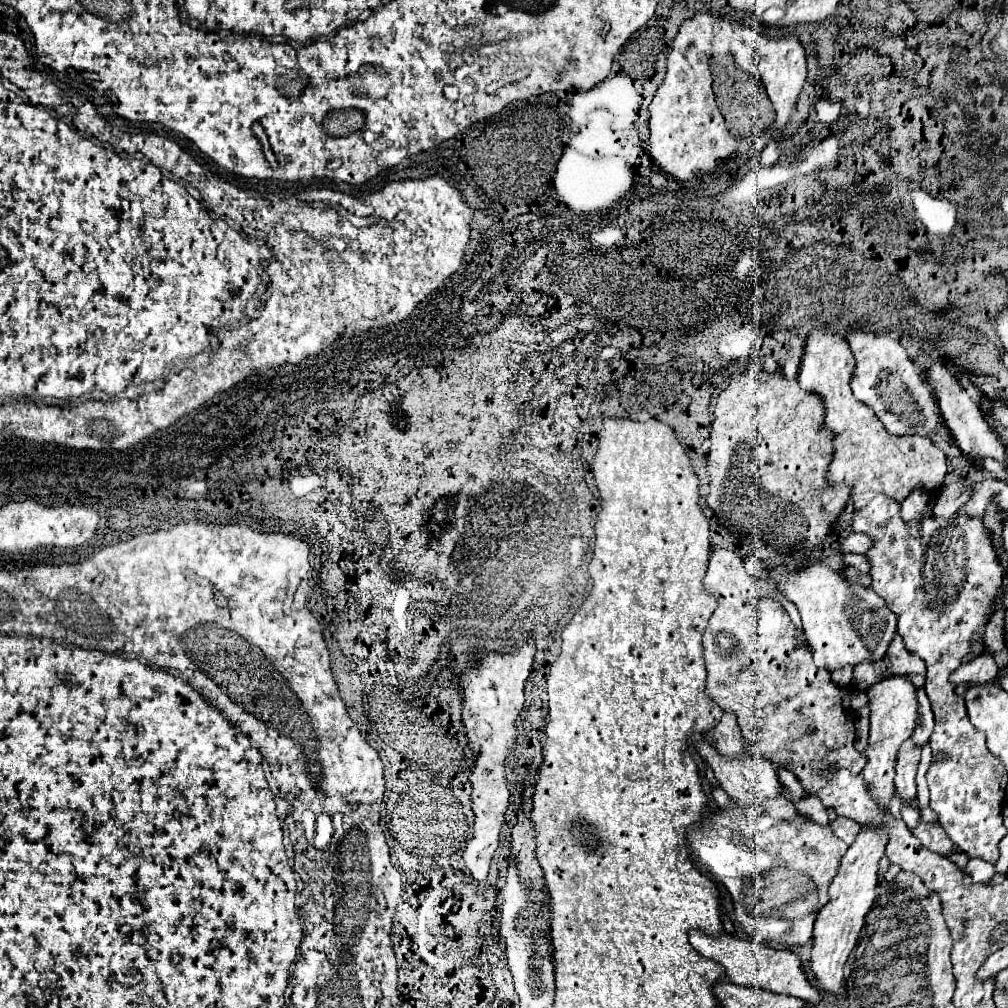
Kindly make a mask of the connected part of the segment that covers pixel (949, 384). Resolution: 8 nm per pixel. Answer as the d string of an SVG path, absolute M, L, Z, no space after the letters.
M929 361L929 369L927 369L929 381L933 383L935 389L935 397L939 401L939 409L941 415L947 423L947 427L951 429L953 441L959 447L961 455L975 467L981 467L979 463L983 459L995 459L997 463L1005 463L1007 461L1007 451L1003 447L1003 443L999 441L999 435L995 435L991 431L991 427L987 425L983 413L979 411L979 399L981 399L981 391L975 389L967 379L957 381L941 363L937 361Z

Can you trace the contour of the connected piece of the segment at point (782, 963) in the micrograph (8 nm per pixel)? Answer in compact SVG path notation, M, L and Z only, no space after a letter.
M691 931L689 933L689 943L703 957L709 957L709 959L721 963L727 971L729 981L733 981L735 985L753 985L753 987L759 987L759 989L765 989L765 991L771 991L771 993L801 997L811 1005L817 1005L821 1001L821 993L809 983L809 979L805 977L799 955L791 949L773 949L773 947L765 947L757 941L743 941L743 939L729 937L729 935L707 937L701 931Z

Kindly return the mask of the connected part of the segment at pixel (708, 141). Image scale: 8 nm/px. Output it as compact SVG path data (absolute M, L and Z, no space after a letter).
M697 13L679 27L667 59L667 75L649 105L649 155L655 165L675 181L689 181L705 172L710 173L739 151L739 139L729 135L713 97L711 59L717 51L737 51L737 65L741 63L741 69L749 71L751 77L759 77L777 111L775 131L783 131L789 125L807 79L805 51L793 35L767 37L759 29L761 27L755 23L731 23L727 17L711 13Z

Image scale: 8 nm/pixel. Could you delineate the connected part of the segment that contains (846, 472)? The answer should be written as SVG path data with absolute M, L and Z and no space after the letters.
M813 329L805 341L805 353L799 369L799 385L803 391L821 397L825 407L823 427L833 433L833 459L825 473L829 485L849 485L849 501L853 513L859 513L875 495L883 493L897 503L905 501L915 489L927 493L939 493L945 485L945 453L929 439L921 435L893 435L889 433L877 415L851 393L851 379L855 373L855 359L847 341L831 331Z

